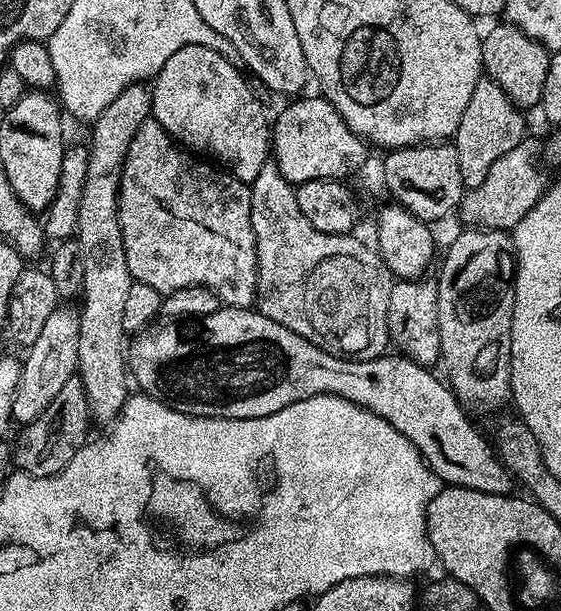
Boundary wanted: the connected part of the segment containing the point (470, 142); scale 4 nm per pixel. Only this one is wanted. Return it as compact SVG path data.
M483 77L472 89L472 97L460 117L460 125L452 137L456 158L460 161L460 177L463 188L478 187L488 177L488 169L499 157L504 157L511 149L516 149L527 138L526 119L523 108L517 107L496 85L496 81Z

